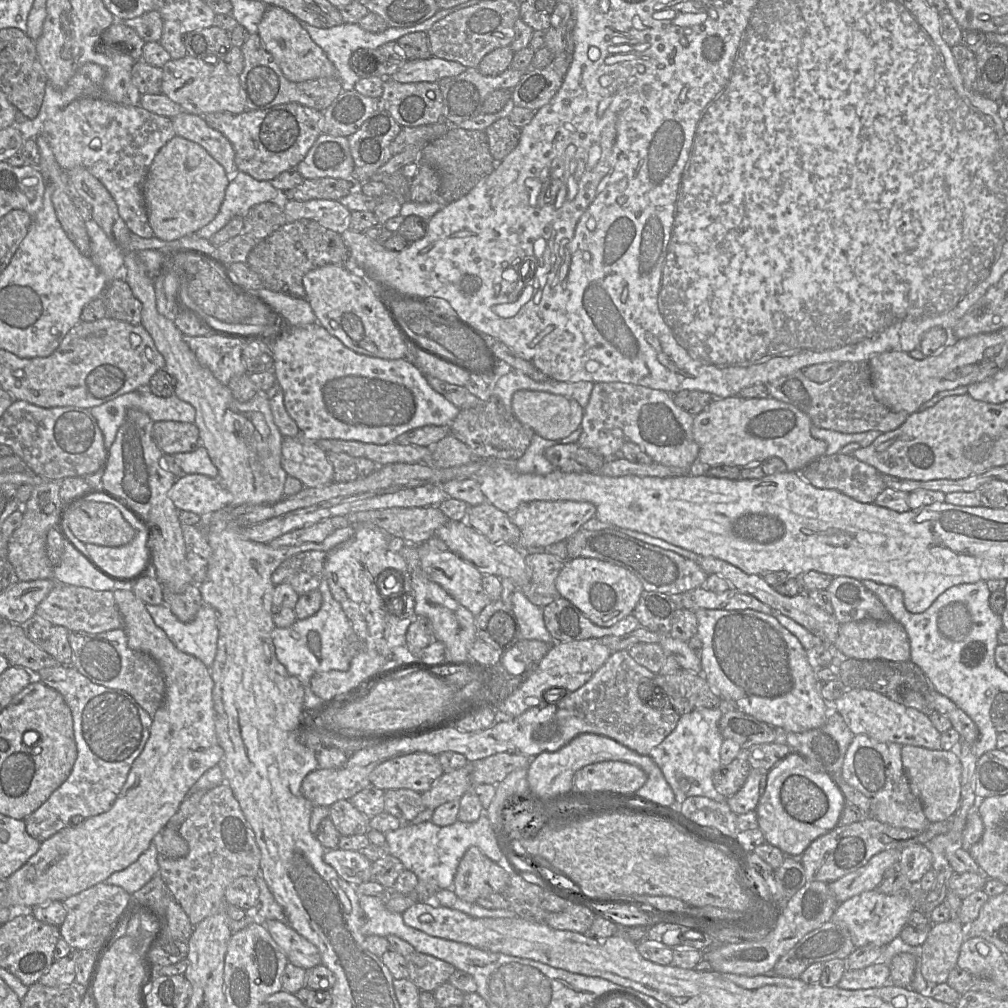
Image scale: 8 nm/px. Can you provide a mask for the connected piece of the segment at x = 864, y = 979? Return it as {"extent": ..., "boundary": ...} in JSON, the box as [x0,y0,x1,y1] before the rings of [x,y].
{"extent":[837,963,894,990],"boundary":[[[875,963],[864,969],[846,969],[837,987],[844,990],[861,990],[894,986],[890,982],[890,970],[885,964]]]}

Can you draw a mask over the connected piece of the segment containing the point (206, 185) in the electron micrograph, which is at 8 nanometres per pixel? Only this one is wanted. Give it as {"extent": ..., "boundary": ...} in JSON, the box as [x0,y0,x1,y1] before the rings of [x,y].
{"extent":[143,135,230,241],"boundary":[[[177,135],[170,139],[154,157],[143,185],[154,236],[164,241],[177,240],[210,223],[221,207],[230,176],[199,144]]]}

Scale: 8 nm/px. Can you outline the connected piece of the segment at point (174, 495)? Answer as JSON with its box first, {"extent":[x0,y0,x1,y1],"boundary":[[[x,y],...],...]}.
{"extent":[169,474,233,517],"boundary":[[[202,474],[179,476],[169,491],[169,498],[179,511],[193,512],[201,517],[207,517],[233,502],[232,494],[221,485],[218,478],[213,479]]]}

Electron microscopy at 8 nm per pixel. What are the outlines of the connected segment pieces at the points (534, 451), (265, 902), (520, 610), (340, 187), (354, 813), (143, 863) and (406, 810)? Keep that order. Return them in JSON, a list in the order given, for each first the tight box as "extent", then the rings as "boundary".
[{"extent":[516,429,581,475],"boundary":[[[581,429],[575,430],[568,437],[561,440],[547,440],[534,434],[529,447],[522,457],[516,461],[516,471],[520,473],[530,473],[547,475],[555,470],[555,467],[547,460],[544,452],[547,448],[555,445],[565,445],[572,442],[581,435]]]},{"extent":[229,869,288,934],"boundary":[[[261,869],[255,879],[260,889],[259,904],[256,907],[246,910],[247,915],[241,921],[230,921],[229,927],[232,934],[244,929],[252,923],[264,925],[267,920],[278,920],[288,923],[285,912],[271,893]]]},{"extent":[512,588,554,643],"boundary":[[[518,588],[513,592],[512,610],[518,621],[522,639],[546,643],[554,641],[545,627],[542,608],[531,603]]]},{"extent":[281,177,357,201],"boundary":[[[323,177],[304,179],[298,186],[281,193],[284,193],[285,198],[297,201],[307,201],[312,199],[339,200],[353,192],[355,189],[357,189],[357,184],[351,179]]]},{"extent":[329,800,369,835],"boundary":[[[339,800],[329,807],[329,817],[341,835],[366,834],[369,818],[357,810],[349,800]]]},{"extent":[105,840,159,895],"boundary":[[[153,840],[149,848],[134,863],[121,871],[114,872],[105,882],[121,887],[130,895],[134,894],[159,874],[158,854]]]},{"extent":[385,789,425,823],"boundary":[[[410,789],[385,791],[385,811],[402,823],[410,823],[425,808],[421,793]]]}]

